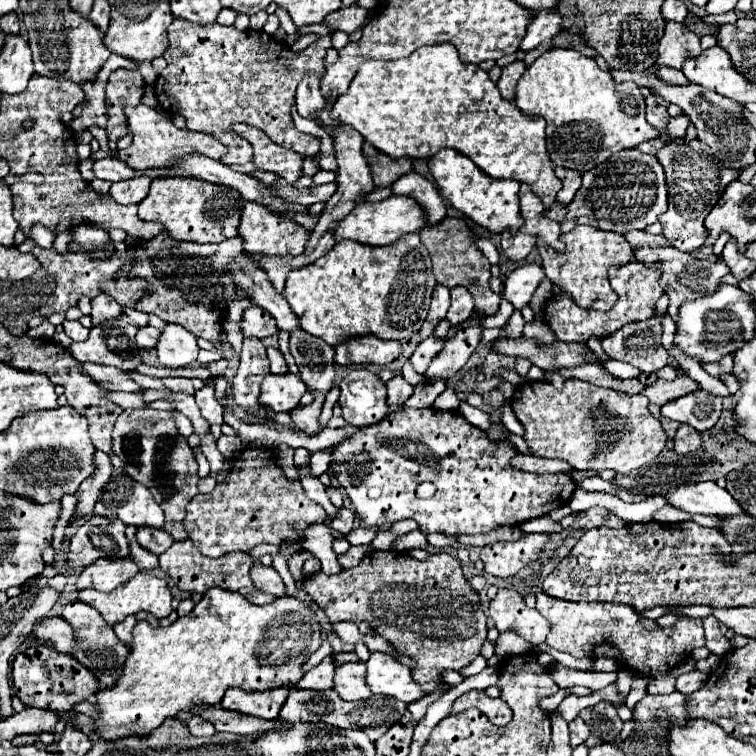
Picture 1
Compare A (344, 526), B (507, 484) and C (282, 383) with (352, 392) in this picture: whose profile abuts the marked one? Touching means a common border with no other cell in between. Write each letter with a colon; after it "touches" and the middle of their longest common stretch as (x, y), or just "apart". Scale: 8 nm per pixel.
A: apart
B: touches (373, 424)
C: apart

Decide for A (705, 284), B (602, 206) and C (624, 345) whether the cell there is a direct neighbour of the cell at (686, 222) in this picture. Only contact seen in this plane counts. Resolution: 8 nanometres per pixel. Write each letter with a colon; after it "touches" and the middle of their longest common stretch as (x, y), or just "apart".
A: touches (679, 249)
B: touches (666, 185)
C: apart

